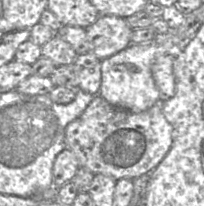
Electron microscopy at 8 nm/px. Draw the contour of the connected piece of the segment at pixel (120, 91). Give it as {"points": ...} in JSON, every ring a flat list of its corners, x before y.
{"points":[[172,41,131,44,113,56,102,60,102,79,98,95,110,104,133,113,146,111,159,103,159,91,152,74,154,61,165,54,175,55,177,51,178,45]]}

